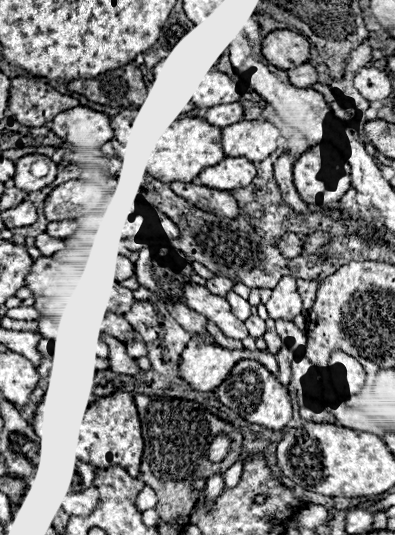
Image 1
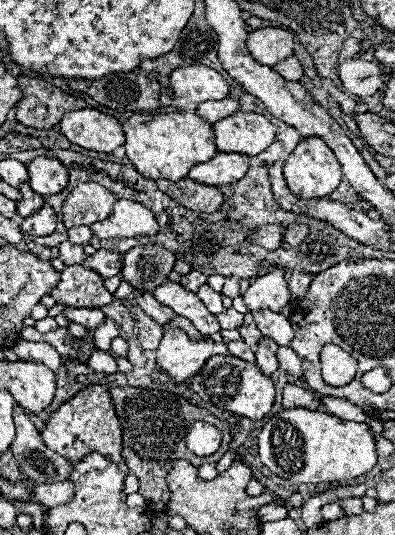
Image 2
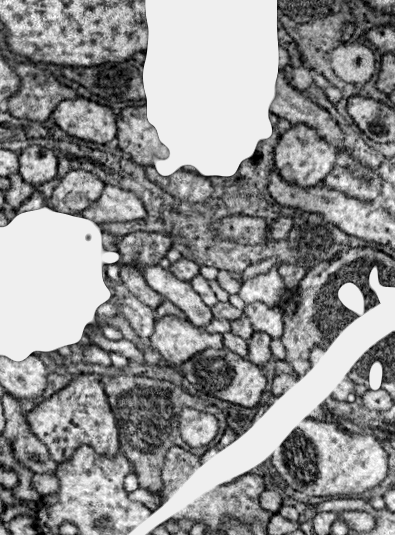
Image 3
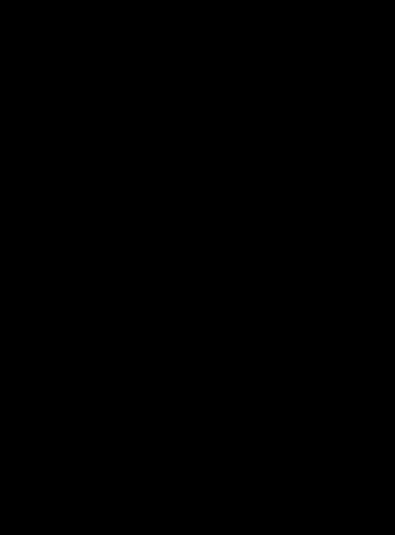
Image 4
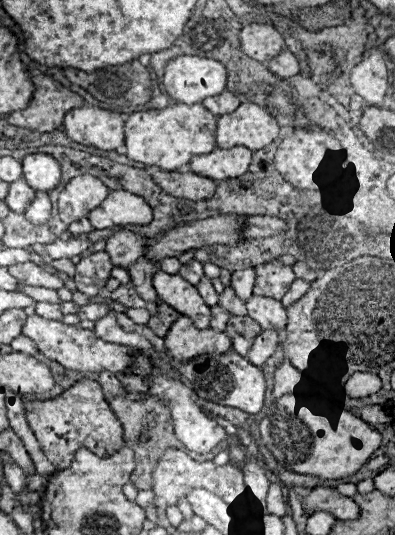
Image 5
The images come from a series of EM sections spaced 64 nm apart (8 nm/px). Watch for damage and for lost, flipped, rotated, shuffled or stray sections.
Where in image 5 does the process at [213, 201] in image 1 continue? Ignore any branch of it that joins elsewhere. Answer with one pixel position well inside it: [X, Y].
[187, 186]

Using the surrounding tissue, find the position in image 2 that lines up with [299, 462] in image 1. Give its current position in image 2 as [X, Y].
[281, 453]

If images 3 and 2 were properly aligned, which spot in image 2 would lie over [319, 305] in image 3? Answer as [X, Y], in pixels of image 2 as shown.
[331, 309]

